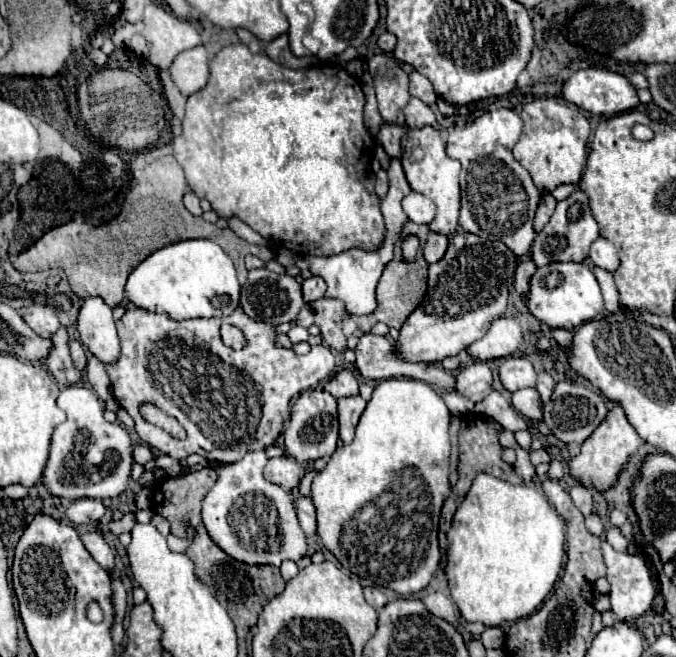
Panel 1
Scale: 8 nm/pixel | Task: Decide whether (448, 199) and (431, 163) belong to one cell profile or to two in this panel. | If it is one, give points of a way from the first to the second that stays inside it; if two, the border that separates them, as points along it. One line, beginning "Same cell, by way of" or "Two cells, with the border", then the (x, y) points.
Same cell, by way of (431, 182)

